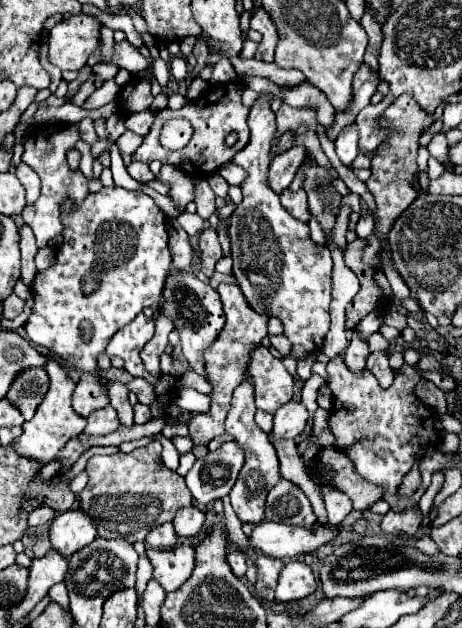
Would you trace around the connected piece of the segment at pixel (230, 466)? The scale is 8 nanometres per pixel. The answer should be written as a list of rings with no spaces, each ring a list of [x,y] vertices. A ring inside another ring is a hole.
[[[224,443],[220,449],[210,451],[204,459],[196,459],[186,475],[186,485],[196,503],[208,505],[222,495],[228,495],[244,465],[244,449],[236,443]]]

